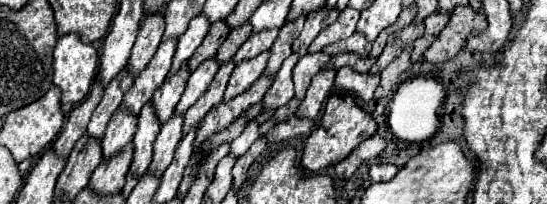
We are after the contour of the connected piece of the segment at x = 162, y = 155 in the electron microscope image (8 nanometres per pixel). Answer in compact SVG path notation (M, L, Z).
M174 114L166 124L162 124L162 130L154 142L154 160L150 164L150 170L156 176L162 176L162 172L170 164L174 156L174 148L182 138L182 124L184 124L184 116L178 114Z

